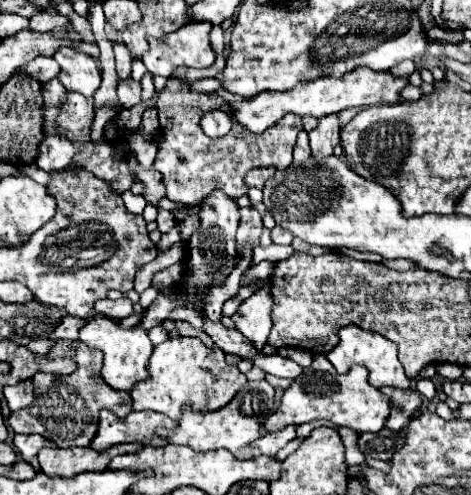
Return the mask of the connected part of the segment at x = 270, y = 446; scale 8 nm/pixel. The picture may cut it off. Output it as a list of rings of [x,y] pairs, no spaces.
[[[290,426],[290,428],[286,428],[286,430],[282,430],[282,432],[274,432],[274,434],[264,434],[258,442],[254,442],[260,450],[262,450],[262,454],[268,454],[268,456],[274,456],[280,448],[284,448],[290,440],[294,440],[296,438],[296,428],[294,426]]]

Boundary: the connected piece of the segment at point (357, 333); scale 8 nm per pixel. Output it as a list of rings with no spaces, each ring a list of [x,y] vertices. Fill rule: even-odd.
[[[344,326],[340,330],[340,342],[334,346],[334,350],[330,350],[326,354],[326,358],[330,360],[330,364],[340,372],[348,372],[352,364],[360,364],[360,366],[366,366],[370,370],[370,384],[376,386],[376,388],[382,388],[382,386],[394,386],[394,388],[410,388],[412,382],[408,380],[408,376],[404,374],[404,368],[398,360],[398,346],[390,340],[386,340],[384,336],[380,334],[374,334],[374,332],[366,332],[358,326]]]

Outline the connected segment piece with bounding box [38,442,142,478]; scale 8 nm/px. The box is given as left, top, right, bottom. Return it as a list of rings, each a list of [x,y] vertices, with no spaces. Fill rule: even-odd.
[[[140,442],[118,444],[104,452],[96,452],[94,448],[42,448],[42,452],[38,454],[38,460],[40,460],[40,468],[44,474],[72,478],[88,470],[102,472],[108,468],[114,456],[138,452],[140,448],[142,448]]]

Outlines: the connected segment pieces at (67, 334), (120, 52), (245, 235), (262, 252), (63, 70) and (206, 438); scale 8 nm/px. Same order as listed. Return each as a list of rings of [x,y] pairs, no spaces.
[[[64,316],[62,324],[54,330],[56,338],[64,338],[64,340],[76,340],[78,338],[78,330],[82,328],[86,320],[78,320],[74,316]]]
[[[114,44],[114,54],[116,54],[116,70],[118,70],[118,76],[122,80],[130,78],[130,64],[132,64],[132,56],[128,52],[128,48],[124,44]]]
[[[252,206],[250,208],[240,208],[240,228],[238,228],[238,244],[258,244],[260,240],[260,234],[262,234],[262,216],[258,214],[258,210],[254,210]]]
[[[272,244],[268,247],[257,246],[253,249],[252,265],[257,265],[263,260],[276,263],[286,259],[294,253],[291,245],[282,246]]]
[[[60,48],[54,54],[54,60],[60,64],[58,80],[66,90],[80,92],[84,96],[92,96],[98,90],[100,68],[92,56],[74,48]]]
[[[266,380],[260,382],[246,382],[242,390],[220,410],[214,412],[196,412],[188,404],[184,406],[182,420],[176,430],[168,432],[168,440],[172,444],[186,444],[194,448],[196,452],[208,452],[226,448],[240,460],[248,460],[253,457],[251,444],[260,438],[262,420],[268,414],[268,406],[274,406],[274,386],[270,386]]]

